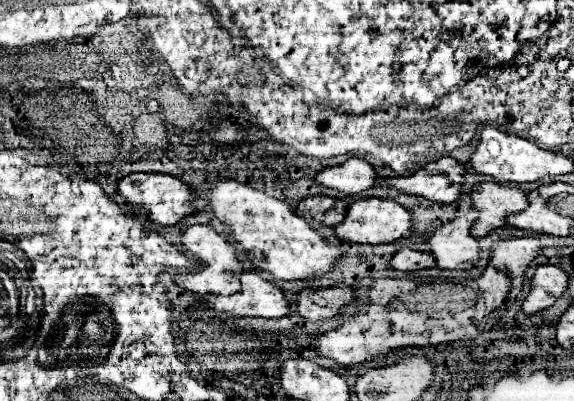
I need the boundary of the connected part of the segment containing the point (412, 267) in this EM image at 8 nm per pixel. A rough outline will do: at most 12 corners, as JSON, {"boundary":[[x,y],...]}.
{"boundary":[[402,249],[392,257],[392,267],[416,271],[436,267],[430,253]]}

